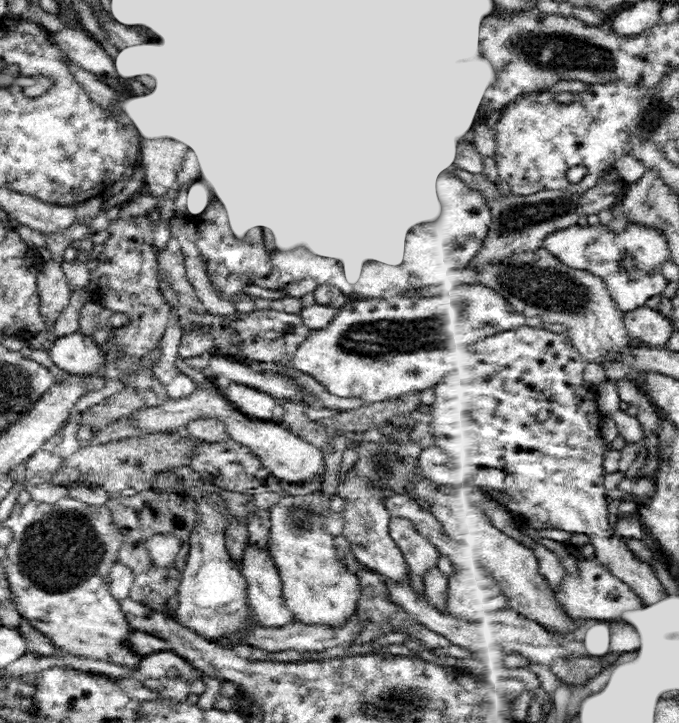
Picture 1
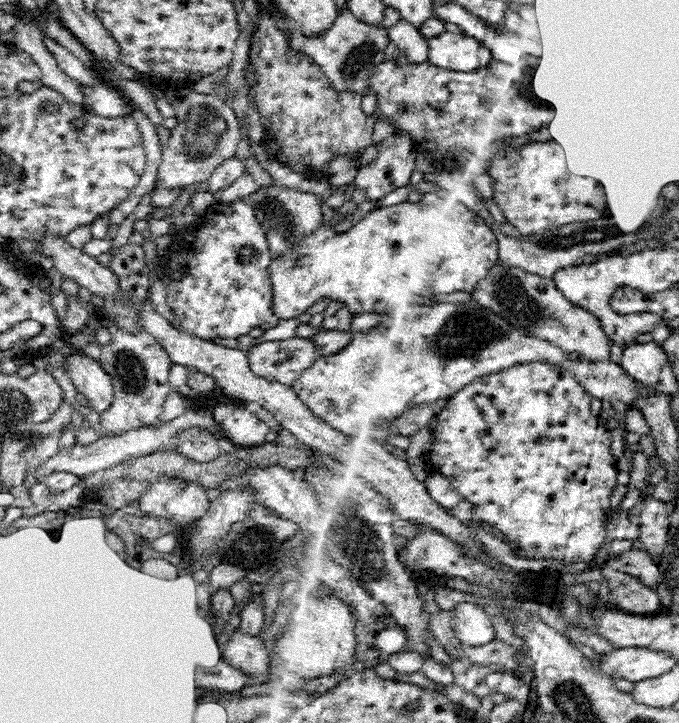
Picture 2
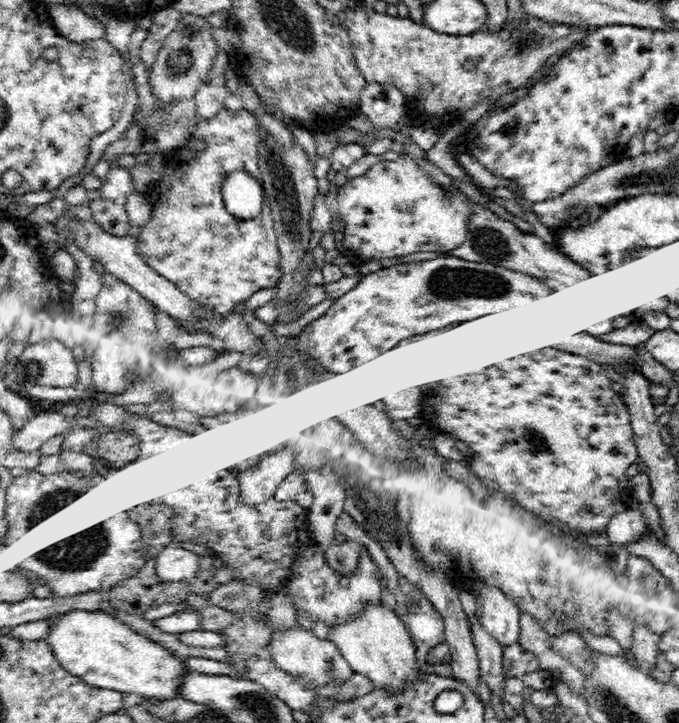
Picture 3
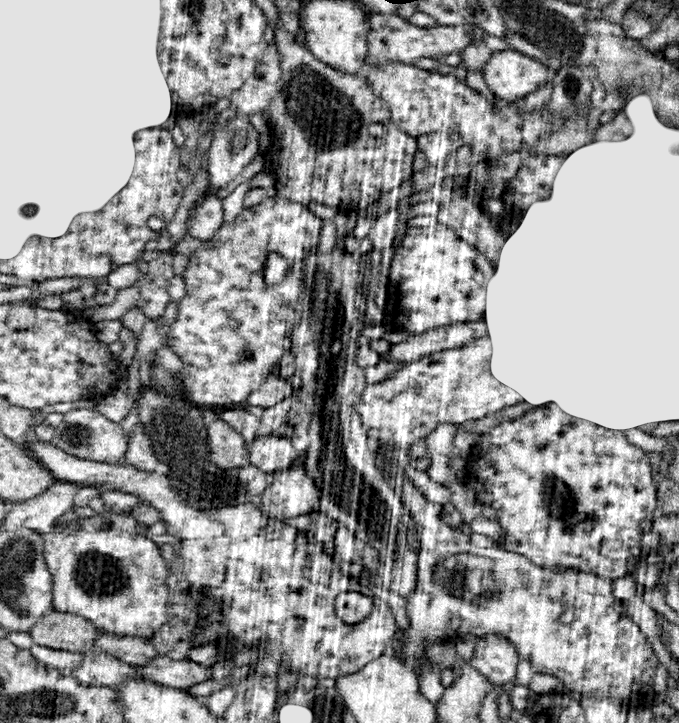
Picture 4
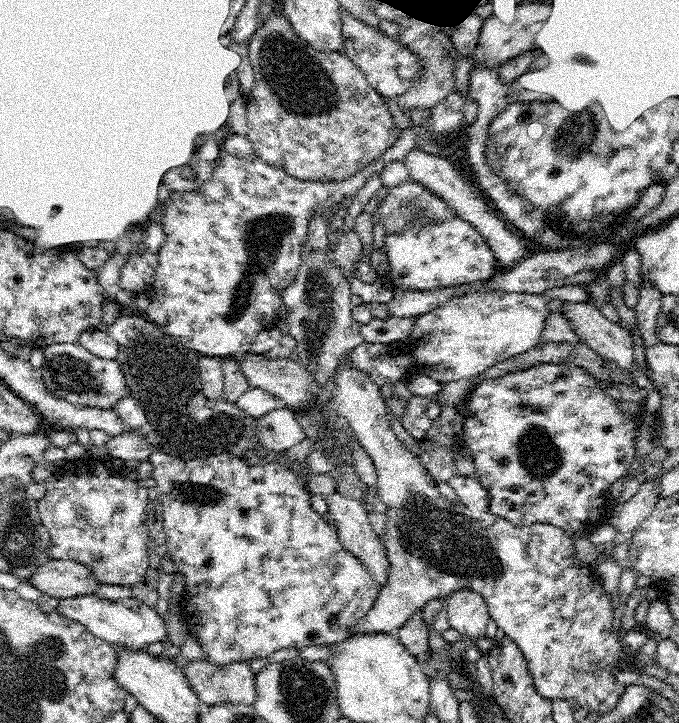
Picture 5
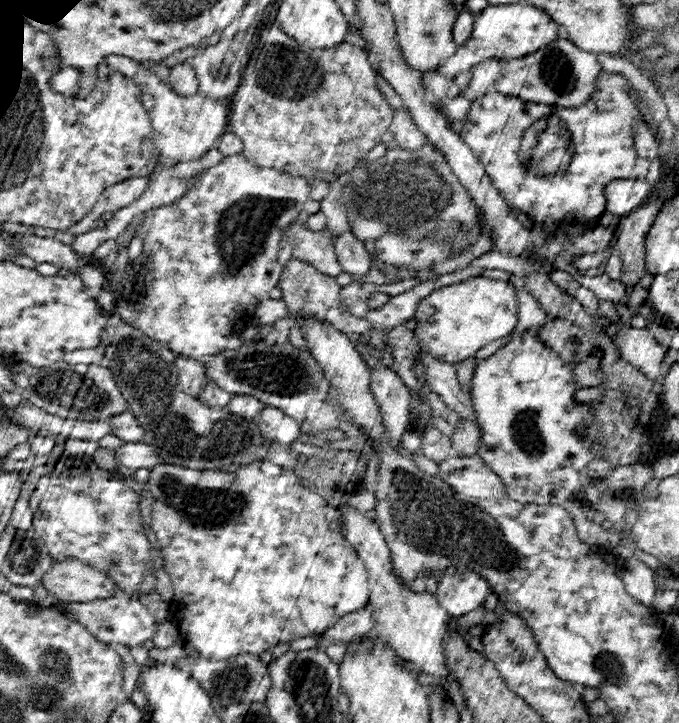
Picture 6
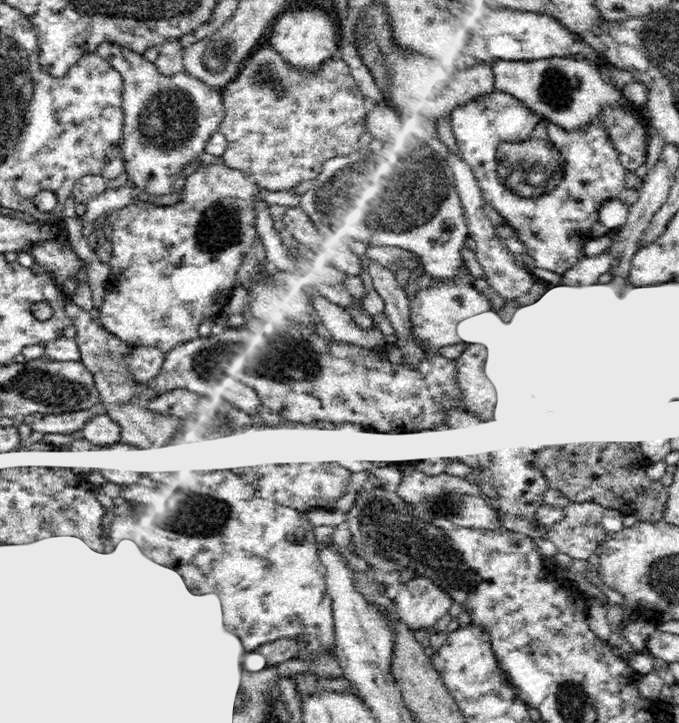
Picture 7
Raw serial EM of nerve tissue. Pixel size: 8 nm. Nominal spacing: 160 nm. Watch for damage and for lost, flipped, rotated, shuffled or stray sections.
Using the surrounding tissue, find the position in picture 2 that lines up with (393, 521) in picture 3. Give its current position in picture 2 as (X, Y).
(375, 555)

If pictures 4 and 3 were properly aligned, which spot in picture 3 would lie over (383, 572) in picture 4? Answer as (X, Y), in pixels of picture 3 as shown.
(369, 515)

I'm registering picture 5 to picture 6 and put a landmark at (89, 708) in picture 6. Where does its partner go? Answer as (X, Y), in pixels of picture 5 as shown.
(91, 705)

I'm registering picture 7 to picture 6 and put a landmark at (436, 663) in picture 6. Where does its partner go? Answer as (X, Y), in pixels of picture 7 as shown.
(390, 679)

